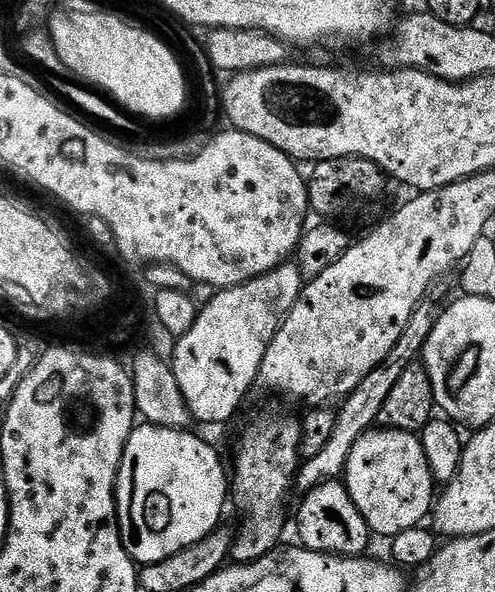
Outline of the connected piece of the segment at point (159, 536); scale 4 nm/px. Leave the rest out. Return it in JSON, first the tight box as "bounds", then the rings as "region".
{"bounds":[116,423,230,565],"region":[[[141,423],[133,428],[124,447],[120,473],[116,476],[116,517],[120,519],[122,546],[137,565],[162,562],[178,550],[202,542],[221,527],[224,503],[230,500],[230,476],[220,456],[200,436],[183,428],[163,428]]]}

